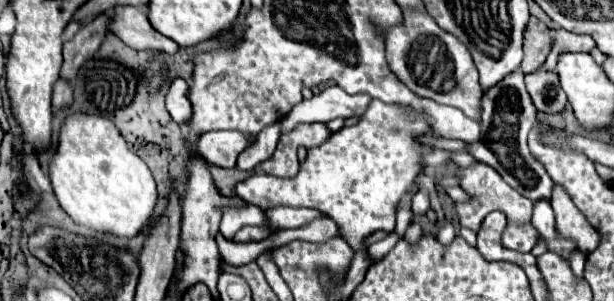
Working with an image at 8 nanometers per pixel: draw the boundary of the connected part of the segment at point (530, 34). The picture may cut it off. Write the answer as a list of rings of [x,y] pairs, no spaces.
[[[531,16],[527,30],[525,30],[525,42],[523,42],[523,62],[521,62],[521,70],[525,74],[539,70],[545,64],[547,54],[551,52],[551,38],[549,38],[549,28]]]

